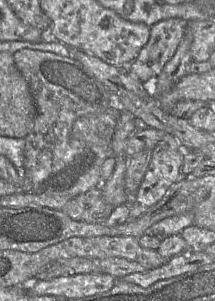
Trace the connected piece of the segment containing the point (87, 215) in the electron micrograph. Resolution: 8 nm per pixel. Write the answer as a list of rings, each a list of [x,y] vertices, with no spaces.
[[[98,187],[69,199],[62,211],[76,221],[105,224],[114,209],[105,201],[101,187]]]

